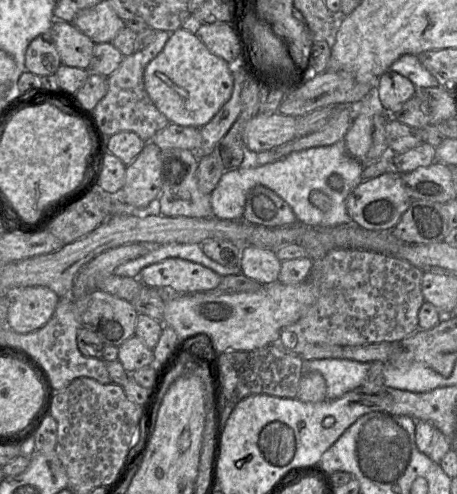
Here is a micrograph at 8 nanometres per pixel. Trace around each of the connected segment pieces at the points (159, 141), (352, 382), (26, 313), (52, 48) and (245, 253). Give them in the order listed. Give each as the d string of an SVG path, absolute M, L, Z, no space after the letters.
M170 123L164 129L158 131L150 142L160 149L179 148L197 152L201 145L202 137L200 128Z
M349 359L303 360L304 373L319 372L325 379L327 399L335 400L365 383L370 363Z
M28 286L12 291L7 323L15 332L26 334L43 327L52 317L60 297L45 286Z
M50 33L34 38L26 50L25 68L37 76L49 76L56 73L62 65L59 53Z
M253 245L240 246L242 258L241 273L260 284L268 284L279 280L281 262L275 251Z

